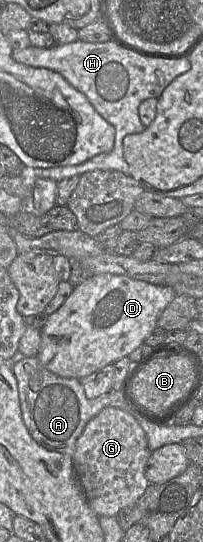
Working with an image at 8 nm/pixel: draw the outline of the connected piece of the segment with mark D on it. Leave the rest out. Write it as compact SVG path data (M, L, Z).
M92 275L76 286L41 329L37 358L50 372L81 379L127 357L158 327L158 319L177 296L169 285L155 285L124 275Z

